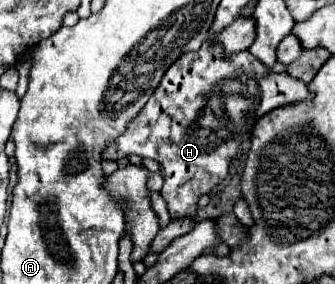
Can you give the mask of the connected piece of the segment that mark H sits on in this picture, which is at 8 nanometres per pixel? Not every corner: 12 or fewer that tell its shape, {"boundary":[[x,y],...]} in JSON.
{"boundary":[[204,42],[102,152],[156,160],[174,220],[274,108],[310,100],[248,50]]}

